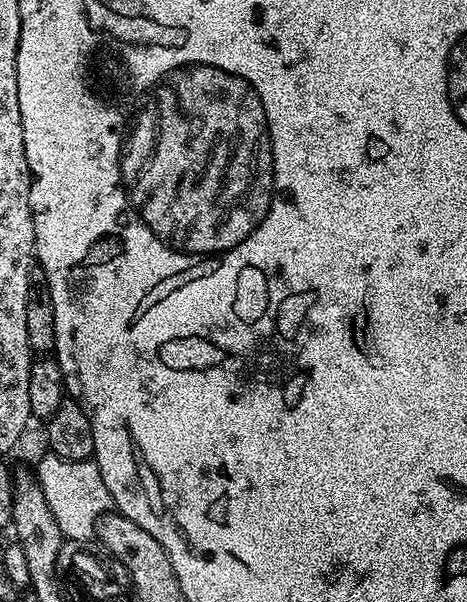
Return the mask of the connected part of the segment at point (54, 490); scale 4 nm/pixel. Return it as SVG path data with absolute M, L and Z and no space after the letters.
M45 454L34 464L34 471L61 534L69 541L91 541L96 534L96 523L113 507L112 495L110 490L106 490L106 482L102 482L102 470L96 465L95 459L67 460L61 456Z

